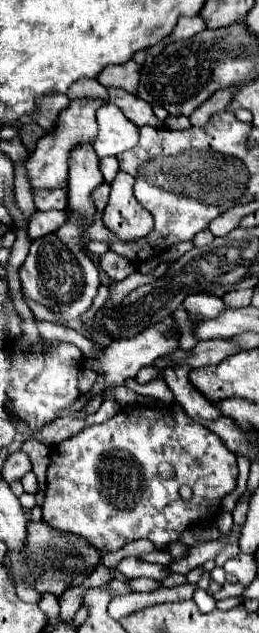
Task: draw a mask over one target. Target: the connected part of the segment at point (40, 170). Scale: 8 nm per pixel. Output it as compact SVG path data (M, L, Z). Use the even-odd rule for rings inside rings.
M77 98L77 100L71 100L71 104L65 110L59 112L55 128L37 142L35 152L31 154L31 158L25 164L33 188L57 188L57 186L65 188L67 186L67 158L69 158L69 152L73 150L73 146L97 138L99 128L97 128L95 112L103 104L105 104L105 100Z

